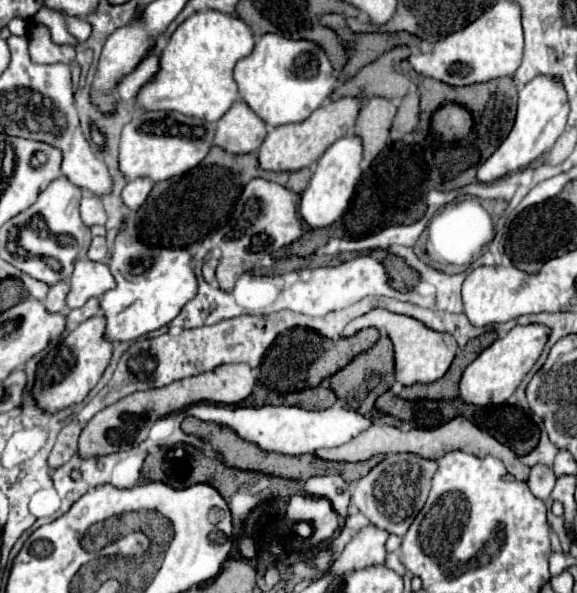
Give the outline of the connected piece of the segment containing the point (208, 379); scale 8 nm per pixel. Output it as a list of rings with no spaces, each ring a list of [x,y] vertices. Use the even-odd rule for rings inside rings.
[[[231,363],[231,365],[221,365],[219,369],[187,377],[183,381],[175,381],[171,385],[165,385],[163,389],[149,389],[149,391],[139,391],[123,397],[115,405],[99,411],[87,427],[81,431],[79,437],[79,457],[91,459],[99,455],[109,455],[115,451],[123,449],[133,449],[141,441],[147,439],[147,433],[151,425],[169,415],[175,413],[183,407],[189,407],[193,403],[219,403],[219,405],[237,405],[243,399],[251,395],[257,379],[251,373],[251,367],[247,363]]]

